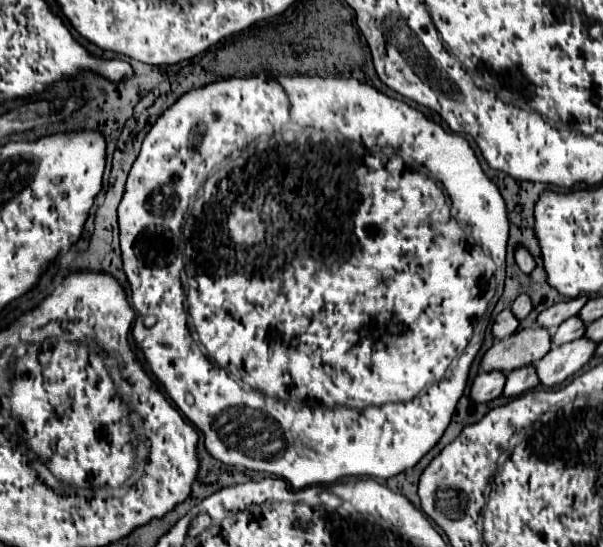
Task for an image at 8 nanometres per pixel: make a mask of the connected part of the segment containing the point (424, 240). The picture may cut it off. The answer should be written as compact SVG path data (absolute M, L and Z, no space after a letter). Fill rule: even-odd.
M251 76L223 78L201 88L193 88L179 96L179 100L157 118L143 140L141 152L125 184L125 194L119 204L119 240L123 272L131 286L131 302L137 314L133 326L135 344L143 352L153 378L161 388L164 387L179 412L183 412L183 416L203 432L205 450L227 466L275 474L283 478L293 490L301 490L313 484L333 484L349 476L375 476L383 480L393 478L399 472L413 468L441 440L447 426L451 424L457 402L467 388L471 364L483 344L485 332L473 334L473 328L479 320L483 320L487 306L492 310L503 293L509 218L499 188L481 170L481 164L469 142L459 134L445 132L417 108L411 108L409 104L395 100L355 78L295 76L287 78L285 86L279 84L275 90L271 90L271 116L261 114L257 118L257 76ZM461 226L471 230L475 240L465 234ZM183 262L187 276L185 292L179 278ZM191 330L197 332L199 344L207 350L209 358L201 354L199 344L195 344L191 338ZM423 388L427 388L427 396L419 396L423 394Z

